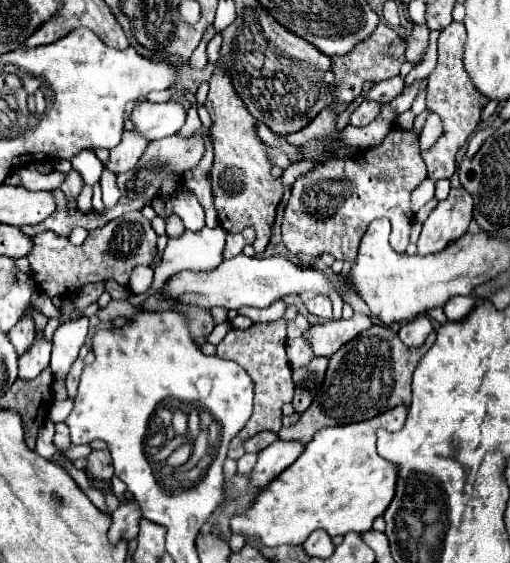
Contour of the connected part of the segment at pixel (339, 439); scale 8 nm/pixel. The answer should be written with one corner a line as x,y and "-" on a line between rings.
401,405
361,423
319,429
315,437
307,443
303,455
299,455
299,459
291,467
287,467
265,489
261,489
261,493
257,493
247,513
233,515
229,519
231,533
241,533
247,543
251,539
257,539
261,547
281,547
281,545
301,545
305,537
309,537
315,529
323,529
331,537
345,535
349,531
355,533
369,531
373,521
379,515
383,515
385,509
389,507
389,501
393,499
393,485
397,481
395,475
397,471
393,471
393,465
387,465
387,461
383,461
375,451
375,439
377,439
375,433
379,427
387,431
399,431
405,423
405,417
407,409

